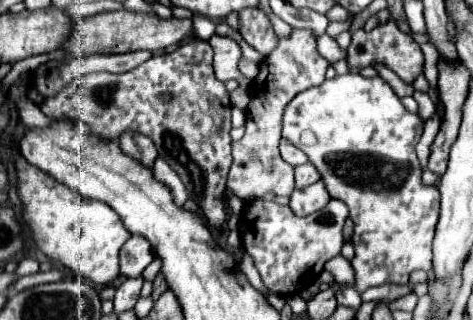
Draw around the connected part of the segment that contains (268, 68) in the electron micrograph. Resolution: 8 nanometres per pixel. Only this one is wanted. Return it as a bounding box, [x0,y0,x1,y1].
[228,30,328,198]

